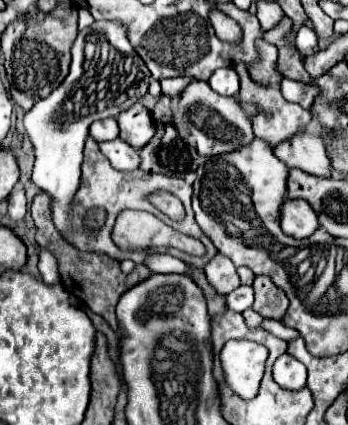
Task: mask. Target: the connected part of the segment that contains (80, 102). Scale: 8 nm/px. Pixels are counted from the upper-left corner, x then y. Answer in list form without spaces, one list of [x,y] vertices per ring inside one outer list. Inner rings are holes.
[[[94,21],[82,29],[72,45],[72,63],[66,79],[24,115],[26,137],[30,137],[36,153],[32,181],[54,199],[52,215],[60,233],[70,231],[68,209],[80,185],[82,149],[90,125],[96,119],[118,117],[122,109],[136,103],[142,93],[142,79],[150,77],[146,63],[138,57],[126,35],[128,31],[120,21]],[[130,87],[134,87],[134,95],[128,95]]]

